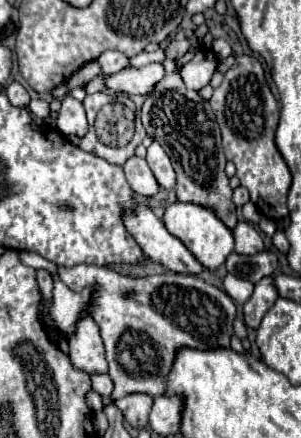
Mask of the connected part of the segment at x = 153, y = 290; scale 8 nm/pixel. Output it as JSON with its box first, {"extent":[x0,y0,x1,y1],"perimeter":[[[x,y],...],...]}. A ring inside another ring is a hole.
{"extent":[57,265,237,401],"perimeter":[[[75,265],[57,267],[57,277],[71,291],[93,289],[85,311],[103,327],[109,375],[115,383],[111,393],[113,401],[131,393],[147,393],[151,397],[163,395],[175,355],[183,347],[199,351],[231,347],[231,337],[235,335],[233,321],[237,319],[235,301],[197,275],[163,273],[129,277],[109,267]]]}

